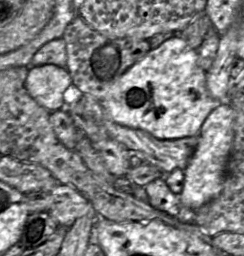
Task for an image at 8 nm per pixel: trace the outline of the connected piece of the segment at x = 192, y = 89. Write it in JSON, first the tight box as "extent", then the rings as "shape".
{"extent":[100,33,219,140],"shape":[[[176,33],[158,48],[151,49],[132,65],[100,101],[110,119],[129,128],[143,130],[160,140],[179,139],[198,135],[211,111],[219,104],[209,93],[206,72],[199,65],[197,50]]]}

